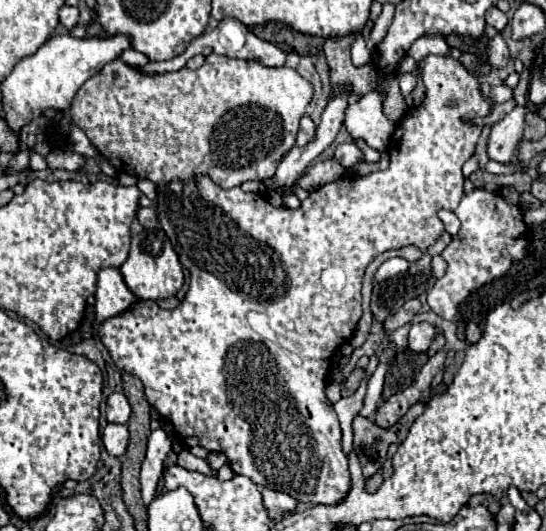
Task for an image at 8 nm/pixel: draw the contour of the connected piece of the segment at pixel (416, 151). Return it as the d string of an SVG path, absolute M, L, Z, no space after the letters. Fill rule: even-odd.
M428 55L424 59L424 67L422 67L422 81L426 85L426 99L420 107L410 109L404 119L398 123L394 135L392 135L387 153L390 157L390 167L386 171L378 171L378 173L370 173L370 175L358 175L358 177L344 177L332 183L326 183L322 187L318 187L316 191L312 191L304 203L300 203L298 209L286 209L286 207L272 207L264 197L256 195L256 193L244 193L240 187L234 189L222 189L216 183L212 183L208 177L196 177L192 179L188 185L180 183L180 181L172 181L168 185L160 185L158 187L158 199L156 199L156 209L158 209L158 219L160 225L164 229L164 233L168 235L168 239L172 241L182 265L190 271L190 284L186 297L180 301L180 305L176 309L161 309L154 301L138 301L130 311L110 317L106 321L100 323L98 327L98 337L100 341L106 345L106 349L110 351L116 367L120 371L126 371L130 375L136 375L146 391L146 397L150 401L152 407L156 407L156 411L170 419L174 429L178 431L178 435L184 439L184 447L204 447L208 451L220 451L228 457L228 463L232 465L232 469L238 475L246 475L250 477L256 485L262 487L270 487L274 491L282 491L292 495L296 501L302 503L322 503L322 505L334 505L340 499L346 497L348 489L350 489L350 473L348 473L348 459L342 453L340 447L340 423L336 417L336 411L332 407L332 403L326 399L324 395L324 387L326 387L326 375L330 369L330 357L344 345L350 341L350 337L354 335L356 323L362 315L362 307L360 307L360 287L362 287L362 277L364 277L364 269L368 267L368 263L390 249L402 249L406 245L416 245L420 251L426 251L442 233L444 233L444 225L438 219L438 211L440 209L448 209L454 211L464 195L464 175L462 175L462 165L472 157L476 141L480 137L482 127L472 127L462 123L462 117L476 117L476 115L486 115L490 111L490 103L484 99L476 77L466 71L466 69L458 69L458 59L452 57L440 57L440 55ZM226 279L238 279L238 291L230 289ZM248 313L256 313L262 317L262 321L254 323L254 327L260 327L260 339L258 333L254 331L254 327L248 321Z

